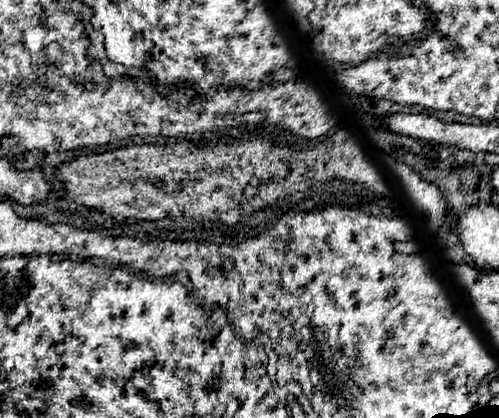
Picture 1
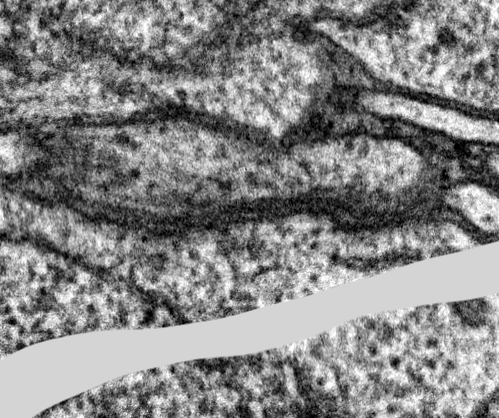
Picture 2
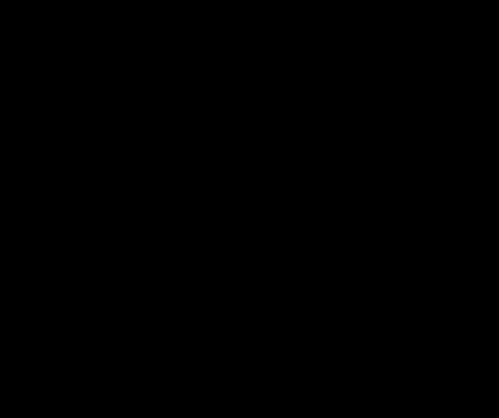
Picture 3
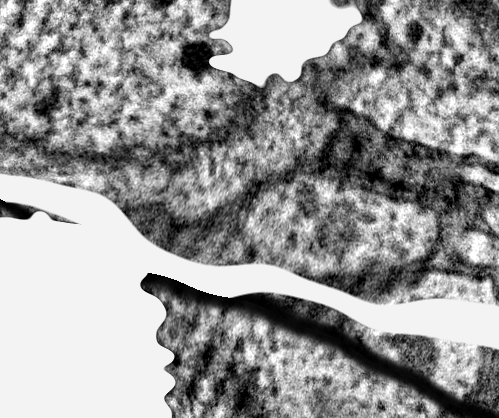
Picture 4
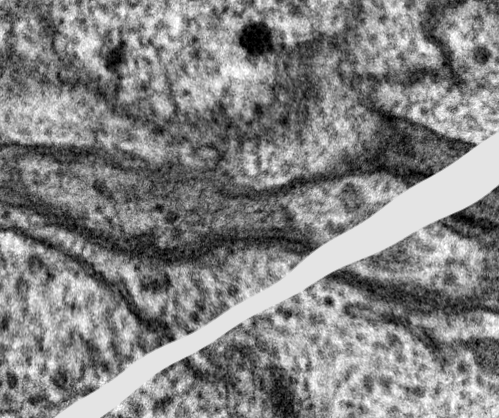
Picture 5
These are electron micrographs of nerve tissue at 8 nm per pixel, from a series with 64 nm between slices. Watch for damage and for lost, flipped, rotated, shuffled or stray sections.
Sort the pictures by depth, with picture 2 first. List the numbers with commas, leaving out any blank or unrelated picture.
2, 1, 5, 4

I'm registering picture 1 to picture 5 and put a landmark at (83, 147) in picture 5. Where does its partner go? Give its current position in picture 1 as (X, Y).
(121, 142)

